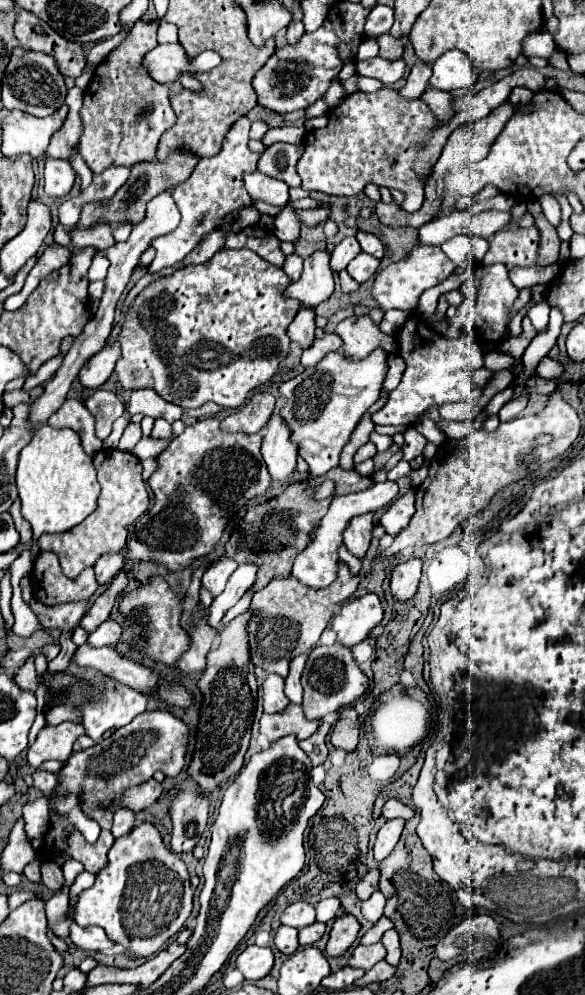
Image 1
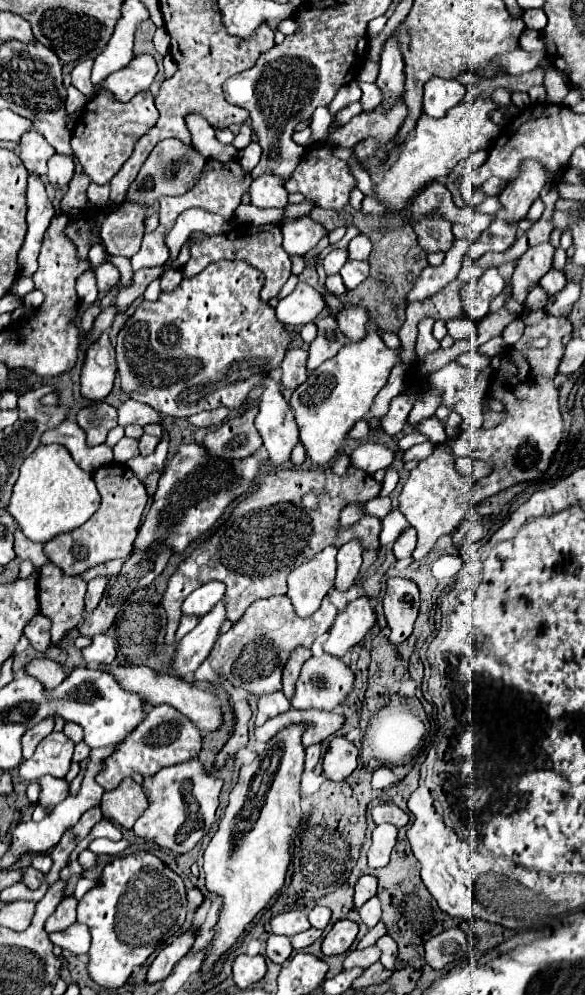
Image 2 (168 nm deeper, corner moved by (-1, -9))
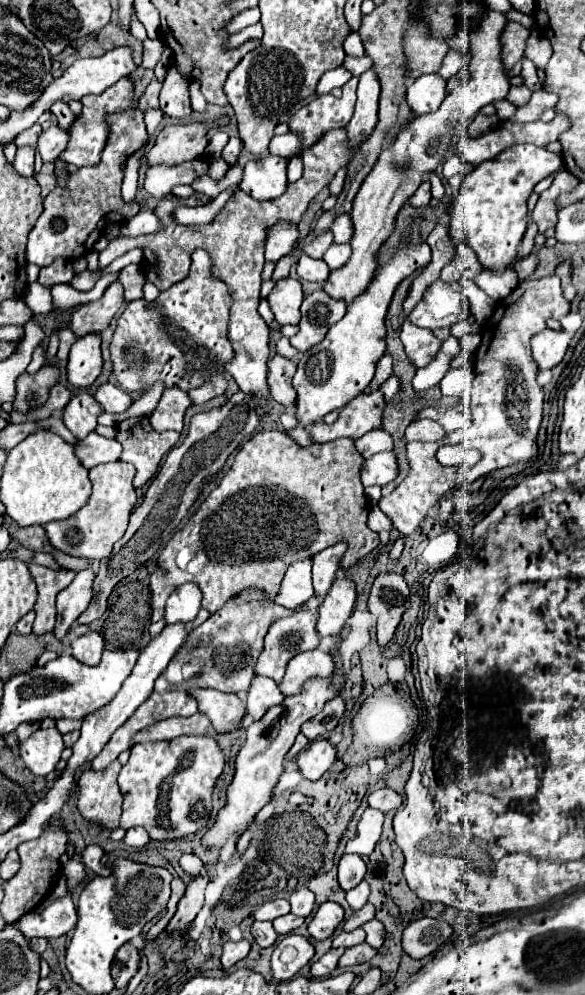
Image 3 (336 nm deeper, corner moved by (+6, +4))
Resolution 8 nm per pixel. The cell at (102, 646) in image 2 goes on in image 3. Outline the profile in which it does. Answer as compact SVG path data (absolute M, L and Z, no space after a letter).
M86 633L82 637L72 639L72 649L74 657L84 663L84 665L98 665L102 651L104 651L104 639L98 633Z

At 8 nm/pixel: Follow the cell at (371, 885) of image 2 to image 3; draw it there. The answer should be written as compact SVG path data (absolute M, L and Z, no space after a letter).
M342 855L338 863L338 883L344 891L352 889L366 875L366 865L358 855Z

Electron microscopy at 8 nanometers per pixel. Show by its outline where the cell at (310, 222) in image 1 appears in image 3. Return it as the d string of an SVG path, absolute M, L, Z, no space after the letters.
M274 225L274 229L270 229L270 237L266 241L266 261L280 261L282 257L286 257L292 251L292 245L298 237L298 229L296 225Z

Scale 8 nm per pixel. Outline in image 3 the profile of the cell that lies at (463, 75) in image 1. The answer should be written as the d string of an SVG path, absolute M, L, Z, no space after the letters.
M436 73L418 77L406 91L406 101L410 109L418 115L436 111L444 101L444 97L446 97L446 83Z

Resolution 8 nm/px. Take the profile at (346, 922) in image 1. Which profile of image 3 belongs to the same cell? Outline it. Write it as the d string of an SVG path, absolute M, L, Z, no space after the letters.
M326 901L318 907L318 911L314 913L312 921L308 923L308 933L316 939L316 941L322 941L322 939L328 939L332 937L336 925L344 919L344 909L334 903L334 901Z

